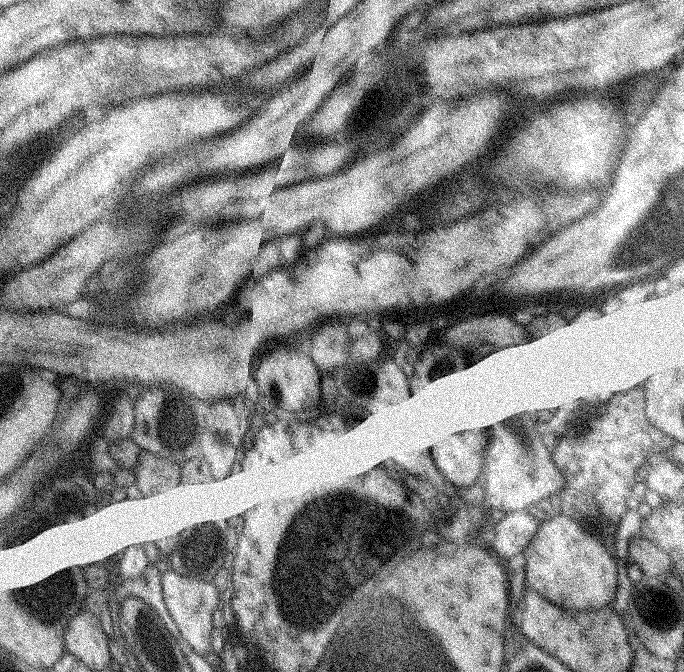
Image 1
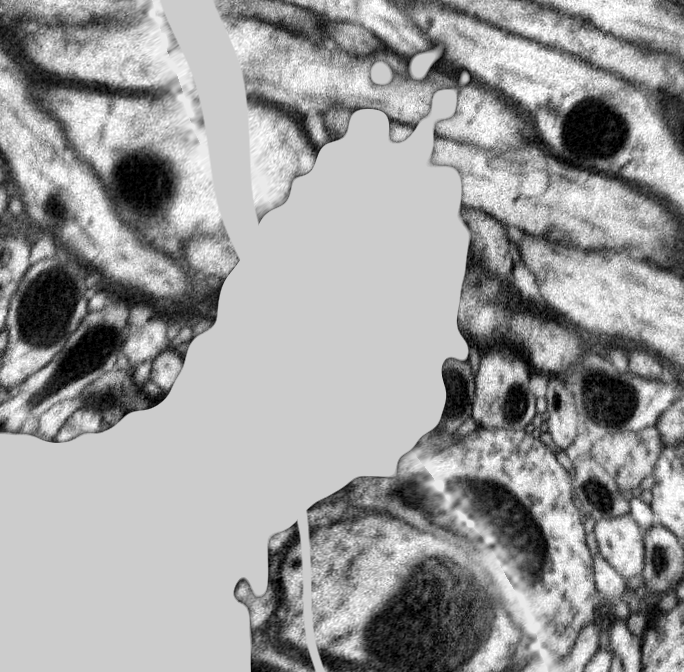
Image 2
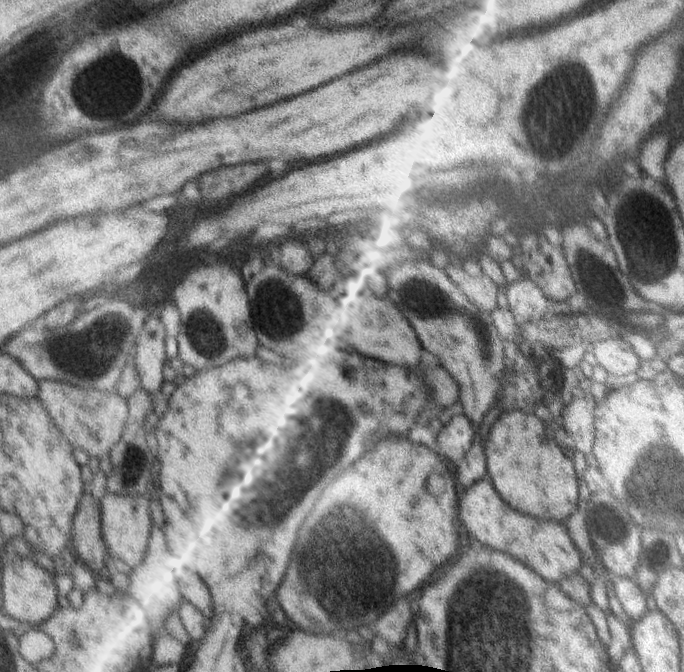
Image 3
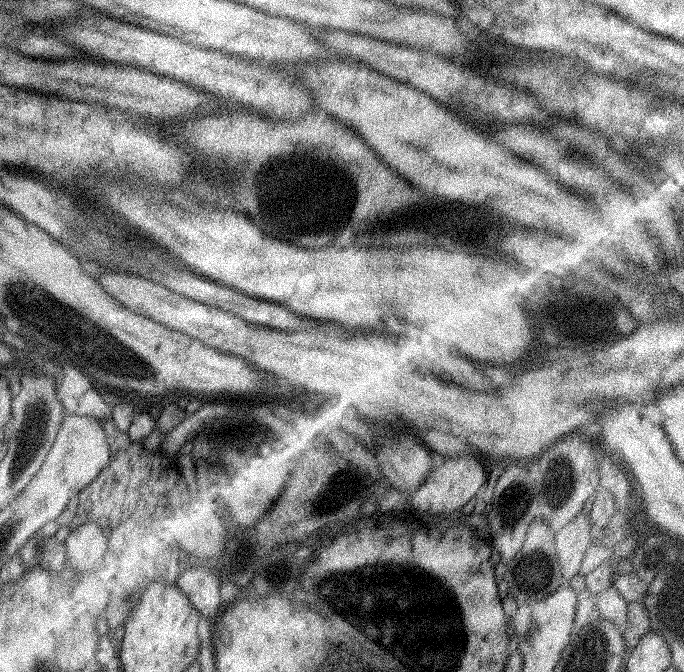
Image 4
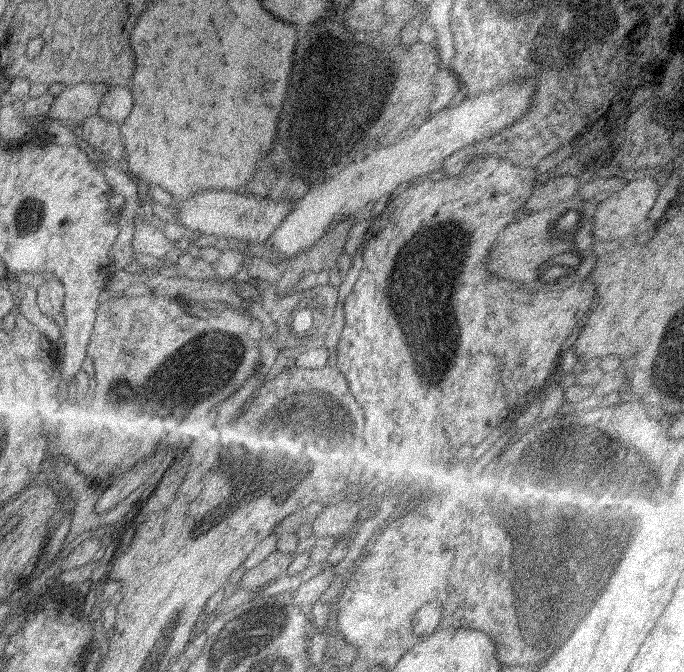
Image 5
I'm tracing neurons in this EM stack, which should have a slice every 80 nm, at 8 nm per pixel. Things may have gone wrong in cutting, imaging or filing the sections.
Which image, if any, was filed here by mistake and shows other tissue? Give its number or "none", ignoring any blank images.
5

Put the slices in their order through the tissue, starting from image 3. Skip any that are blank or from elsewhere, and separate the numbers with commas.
3, 2, 1, 4

